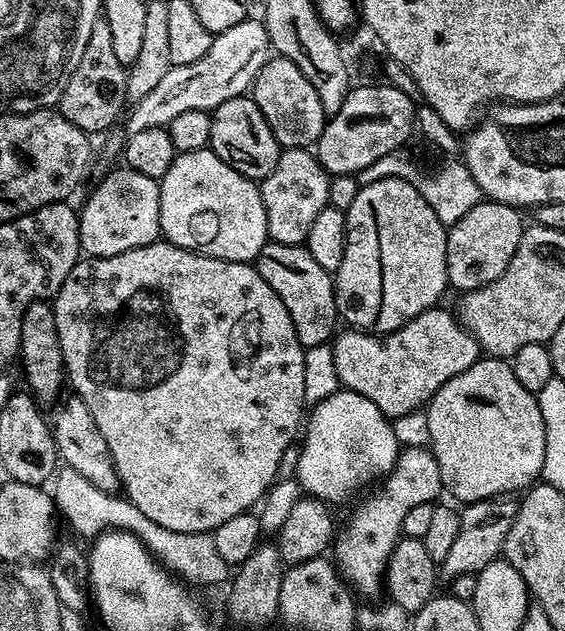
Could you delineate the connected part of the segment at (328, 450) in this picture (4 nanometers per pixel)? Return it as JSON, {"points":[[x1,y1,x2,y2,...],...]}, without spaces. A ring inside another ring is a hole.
{"points":[[338,389,334,395,312,408,304,424,300,443,301,452,297,455,295,478,301,484,301,490,306,496,324,499,330,505,351,498,360,487,365,487,368,483,376,484,393,470,399,454,399,444,389,416,382,413,374,403,367,401,367,397,344,389]]}

